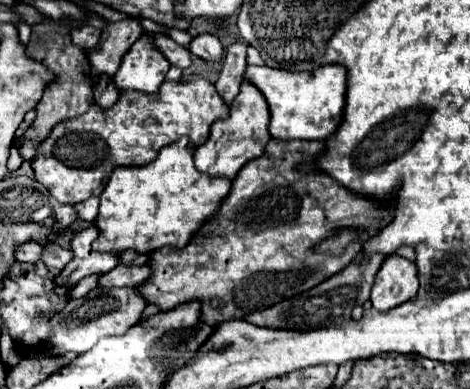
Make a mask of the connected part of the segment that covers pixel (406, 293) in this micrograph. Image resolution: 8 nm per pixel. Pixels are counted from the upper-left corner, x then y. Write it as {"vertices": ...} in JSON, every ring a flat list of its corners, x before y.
{"vertices":[[400,255,388,257,376,273,370,301,376,311,388,311,416,297,418,287,416,265]]}

